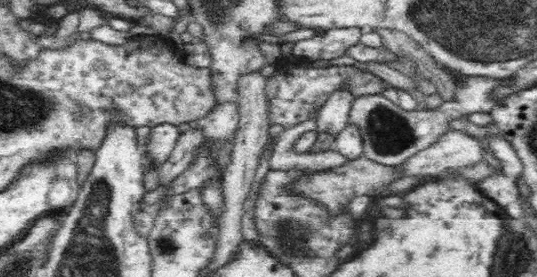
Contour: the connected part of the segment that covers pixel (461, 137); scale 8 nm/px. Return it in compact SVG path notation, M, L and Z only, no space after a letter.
M450 130L430 148L412 156L406 164L396 166L396 169L404 169L406 176L442 176L447 172L459 172L466 166L482 164L486 149L489 149L487 141L480 142L472 135Z

